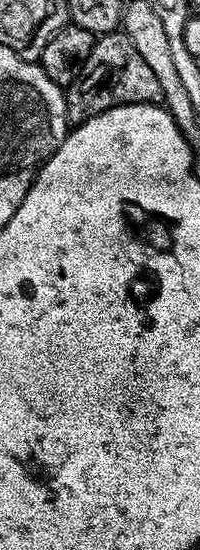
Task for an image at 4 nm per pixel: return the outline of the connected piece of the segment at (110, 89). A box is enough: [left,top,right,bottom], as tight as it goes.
[66,32,163,124]

